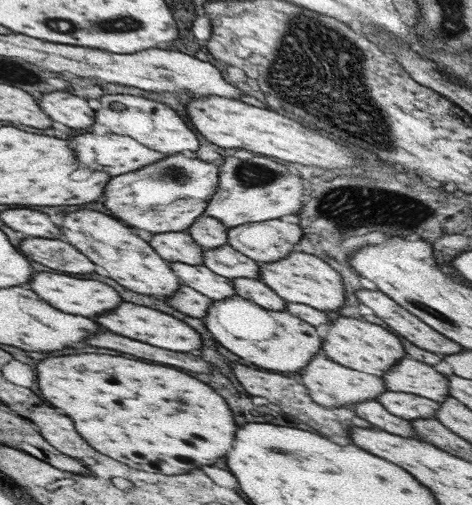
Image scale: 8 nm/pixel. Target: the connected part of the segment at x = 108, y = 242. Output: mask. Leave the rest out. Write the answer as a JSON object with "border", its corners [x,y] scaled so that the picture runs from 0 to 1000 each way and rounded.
{"border":[[[172,414],[142,422],[133,430],[133,442],[125,446],[133,473],[146,473],[163,497],[176,505],[189,505],[197,521],[214,525],[235,552],[244,552],[252,564],[303,580],[303,584],[333,584],[333,588],[358,588],[379,572],[379,552],[371,541],[358,533],[358,521],[341,513],[311,477],[294,473],[290,465],[278,461],[273,450],[256,446],[248,434],[227,430],[222,422],[193,418],[193,414]]]}

